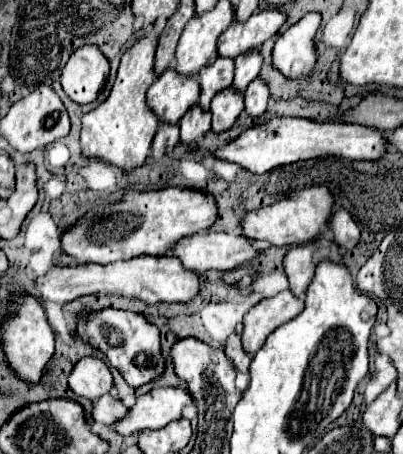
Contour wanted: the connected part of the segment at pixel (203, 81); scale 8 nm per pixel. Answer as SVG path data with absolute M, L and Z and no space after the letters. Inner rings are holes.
M216 57L214 65L206 65L202 73L198 73L200 81L200 107L206 111L210 109L212 97L220 91L232 85L234 77L234 59L230 57Z

